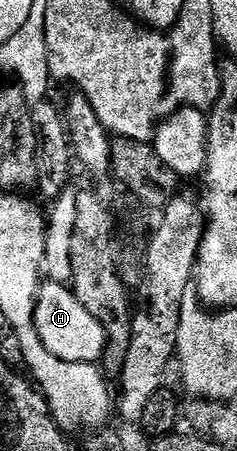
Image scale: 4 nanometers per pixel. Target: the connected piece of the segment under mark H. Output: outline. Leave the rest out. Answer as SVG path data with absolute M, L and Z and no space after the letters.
M41 283L40 293L36 296L36 329L46 350L66 362L96 364L104 355L104 347L108 345L98 318L94 318L94 314L90 314L90 310L78 302L67 283Z

